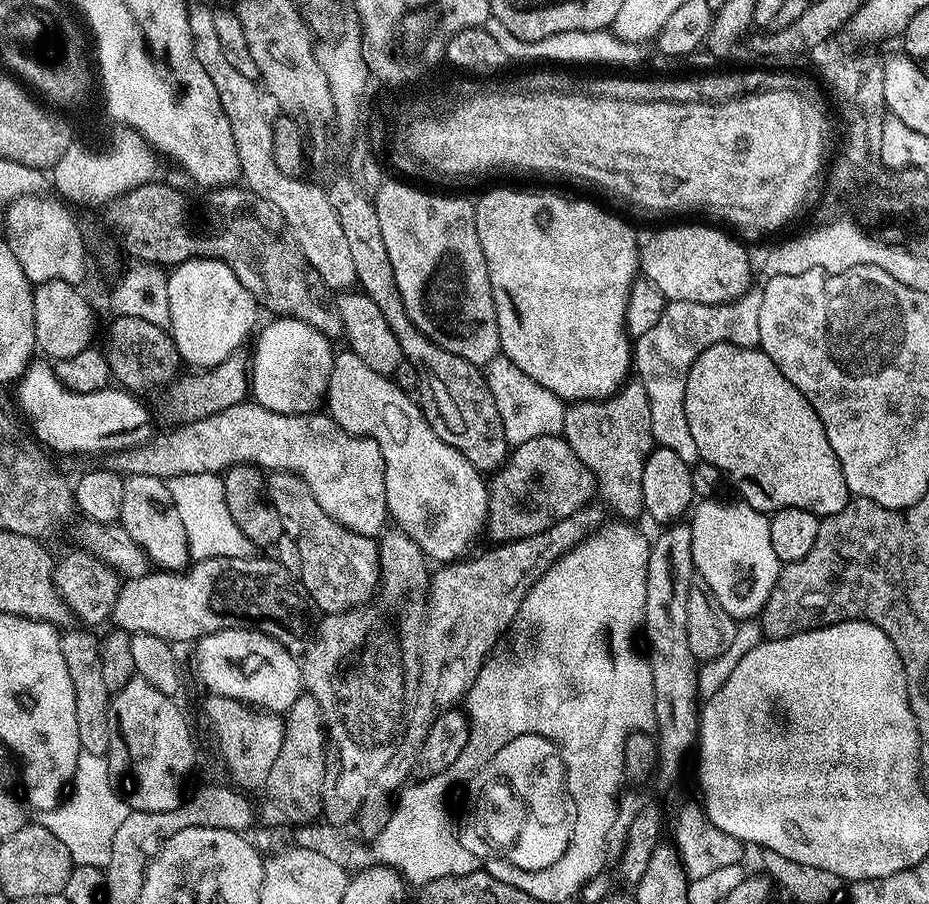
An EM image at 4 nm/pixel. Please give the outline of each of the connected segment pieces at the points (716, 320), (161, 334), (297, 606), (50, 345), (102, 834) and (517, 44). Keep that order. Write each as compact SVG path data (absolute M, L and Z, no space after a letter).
M749 290L725 304L699 304L698 302L665 303L658 326L646 330L634 344L634 372L646 388L650 402L652 439L661 448L674 450L682 462L692 466L698 460L698 446L690 438L686 426L684 391L690 366L702 350L715 344L736 344L739 348L755 348L760 343L758 309L762 306L759 291Z
M116 316L113 321L104 336L104 344L102 343L111 379L121 389L140 398L145 398L151 392L159 393L167 389L177 379L176 371L182 368L182 361L171 335L161 325L146 322L146 318Z
M258 556L197 560L183 572L150 570L142 578L124 580L118 592L118 602L114 602L111 623L129 634L154 634L169 642L195 642L202 636L227 628L255 628L257 632L277 640L289 652L303 653L314 632L314 608L308 599L308 591L299 579L291 577L283 569L276 558L259 560Z
M60 279L39 284L33 289L36 346L47 359L65 360L93 345L94 312L79 292L75 285Z
M81 752L67 796L54 810L37 813L36 822L65 843L74 866L98 866L104 869L110 862L110 847L115 831L126 822L130 812L131 808L121 800L111 782L107 757Z
M489 18L489 20L486 21L486 23L483 25L483 27L488 31L490 34L490 38L494 38L494 42L498 42L498 46L502 46L502 54L506 54L509 58L509 61L515 62L515 60L521 60L524 64L532 64L535 62L535 60L557 60L557 65L560 66L566 66L562 64L617 64L617 69L620 70L626 70L622 68L628 68L631 66L631 64L636 64L639 62L640 59L644 56L644 48L641 47L641 45L635 44L634 42L626 42L622 38L618 38L614 35L614 33L611 32L611 30L605 30L603 28L599 28L598 30L568 30L566 32L563 32L562 34L552 34L550 38L542 38L541 40L523 40L522 38L514 38L514 34L510 34L510 30L506 30L506 26L502 26L502 22L498 22L497 20L493 20Z

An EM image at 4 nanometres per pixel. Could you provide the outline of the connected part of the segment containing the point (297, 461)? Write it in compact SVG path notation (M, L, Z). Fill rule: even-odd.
M245 398L239 404L210 414L201 420L172 427L176 428L162 433L161 436L160 433L153 435L148 443L140 444L137 448L113 452L107 457L106 467L125 477L157 476L159 480L167 482L173 476L182 474L206 474L207 472L223 474L236 464L255 464L261 470L293 472L295 476L301 476L306 486L310 486L310 494L318 498L318 506L322 506L322 510L326 510L330 518L354 530L354 534L376 538L385 531L389 523L384 459L382 450L378 450L378 442L374 442L369 436L355 436L342 430L342 426L338 426L338 422L334 422L327 414L321 414L319 411L306 414L278 414L274 410L266 410L266 406L257 404L251 398Z

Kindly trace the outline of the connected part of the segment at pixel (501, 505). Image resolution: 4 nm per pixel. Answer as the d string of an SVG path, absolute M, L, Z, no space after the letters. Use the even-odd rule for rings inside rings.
M563 435L543 436L542 438L530 438L530 442L522 442L515 445L508 453L502 467L491 473L488 485L488 523L486 536L492 542L507 542L521 540L530 534L544 532L554 522L562 522L562 518L570 518L579 508L585 507L588 500L596 492L596 480L592 471L582 464L582 458L570 450L570 446L564 441Z

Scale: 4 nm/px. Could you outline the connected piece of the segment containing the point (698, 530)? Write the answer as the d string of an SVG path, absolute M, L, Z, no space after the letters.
M704 500L691 509L692 566L695 575L710 586L722 610L743 622L759 617L782 565L770 543L769 517L748 504L735 503Z

